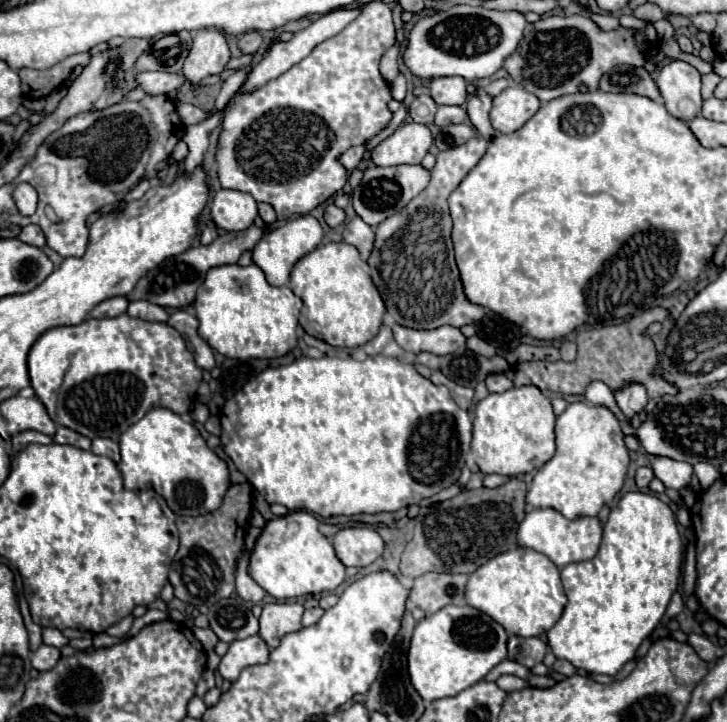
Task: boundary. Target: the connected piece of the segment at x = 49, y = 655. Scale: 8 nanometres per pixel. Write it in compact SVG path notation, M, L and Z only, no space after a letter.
M41 645L33 655L31 655L31 665L37 671L49 671L57 665L61 653L57 647L49 647L49 645Z

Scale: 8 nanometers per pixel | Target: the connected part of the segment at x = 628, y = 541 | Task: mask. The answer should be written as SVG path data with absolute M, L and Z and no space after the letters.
M627 493L611 509L603 527L603 543L597 555L589 561L571 563L561 571L561 581L567 595L567 605L561 619L547 631L547 643L557 659L573 663L591 673L615 677L623 665L635 655L645 637L663 619L671 595L677 591L681 575L681 537L675 525L673 511L655 495Z

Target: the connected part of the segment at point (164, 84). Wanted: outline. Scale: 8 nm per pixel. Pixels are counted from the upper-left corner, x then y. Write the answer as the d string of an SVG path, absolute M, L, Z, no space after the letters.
M143 71L137 73L139 87L147 91L147 95L167 95L171 91L181 89L187 79L181 73L167 73L167 71Z

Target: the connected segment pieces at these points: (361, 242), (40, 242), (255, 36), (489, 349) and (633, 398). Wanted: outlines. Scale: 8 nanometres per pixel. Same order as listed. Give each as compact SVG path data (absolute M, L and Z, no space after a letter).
M355 217L347 223L345 231L343 231L343 241L357 247L361 253L361 259L367 261L371 249L373 249L373 241L375 241L375 231L371 225L367 225L361 217Z
M37 225L23 227L19 239L25 241L25 243L29 243L29 245L35 245L35 247L45 247L45 235L43 235L41 227L37 227Z
M247 31L241 41L239 41L239 47L243 49L243 53L257 53L261 49L261 43L263 43L263 37L257 33L257 31Z
M471 337L467 339L467 349L477 353L477 355L485 355L485 357L495 357L497 355L497 349L493 345L489 345L487 341L479 339L479 337Z
M627 383L625 387L613 389L615 401L619 409L627 415L633 417L635 413L641 413L643 407L647 405L647 387L643 383Z

